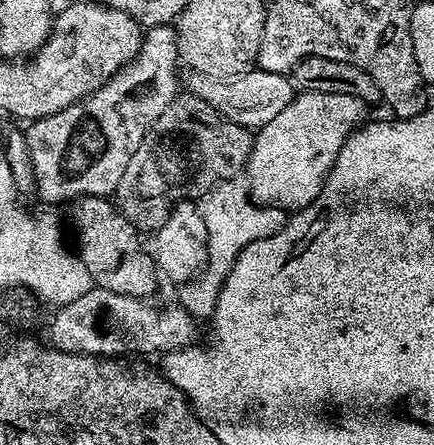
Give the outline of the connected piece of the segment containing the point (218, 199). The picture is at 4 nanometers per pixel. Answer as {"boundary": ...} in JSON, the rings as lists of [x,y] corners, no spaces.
{"boundary":[[[225,180],[222,184],[216,184],[200,201],[199,207],[207,222],[209,258],[195,282],[185,282],[180,285],[181,297],[179,297],[181,307],[187,309],[194,318],[212,317],[215,302],[219,298],[219,290],[241,252],[249,244],[278,232],[287,219],[286,213],[280,208],[262,208],[260,204],[256,204],[248,191],[239,185],[237,180]]]}

